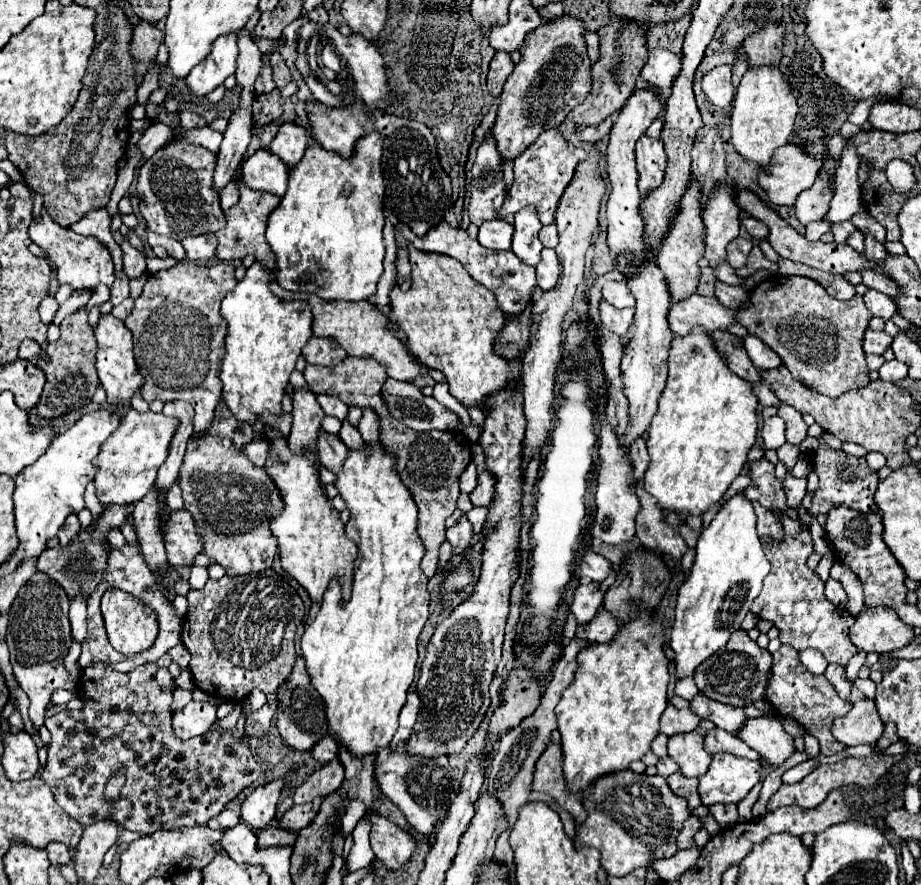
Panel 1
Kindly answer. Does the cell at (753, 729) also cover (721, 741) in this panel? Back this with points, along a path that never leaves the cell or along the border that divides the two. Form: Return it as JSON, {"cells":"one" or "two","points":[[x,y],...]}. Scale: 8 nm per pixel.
{"cells":"two","points":[[734,733],[740,740],[746,742],[750,748],[758,752],[763,759]]}

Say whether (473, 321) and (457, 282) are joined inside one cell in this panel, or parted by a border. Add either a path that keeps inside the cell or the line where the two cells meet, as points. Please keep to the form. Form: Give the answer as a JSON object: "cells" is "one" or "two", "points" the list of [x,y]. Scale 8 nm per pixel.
{"cells":"one","points":[[476,307]]}

